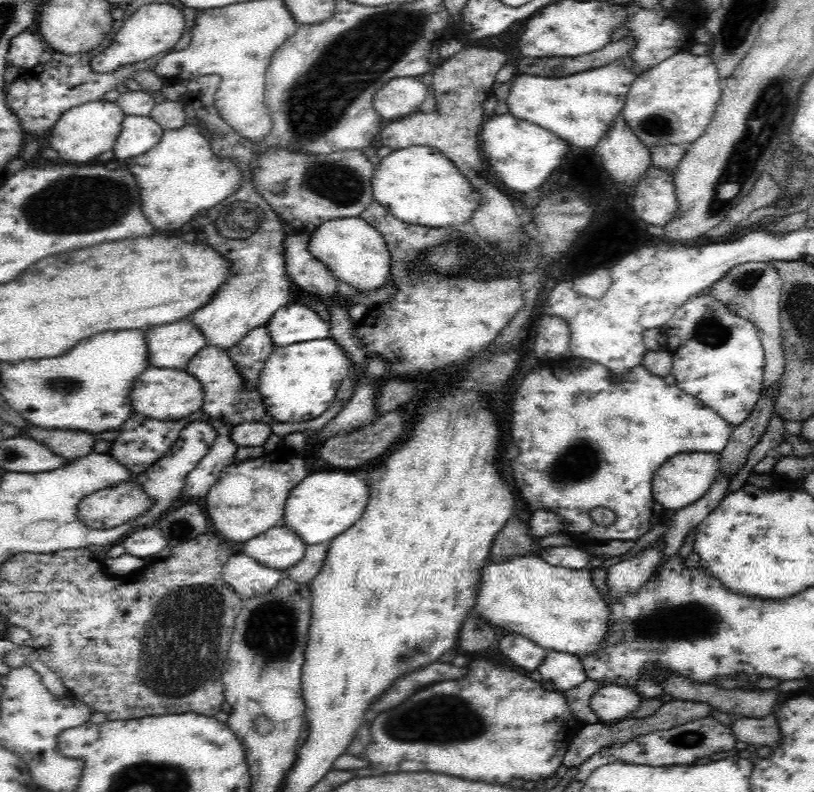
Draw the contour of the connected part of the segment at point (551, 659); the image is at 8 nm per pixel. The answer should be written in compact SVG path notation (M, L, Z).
M547 651L537 668L543 681L550 681L559 692L572 690L586 682L586 671L577 656L567 652Z

